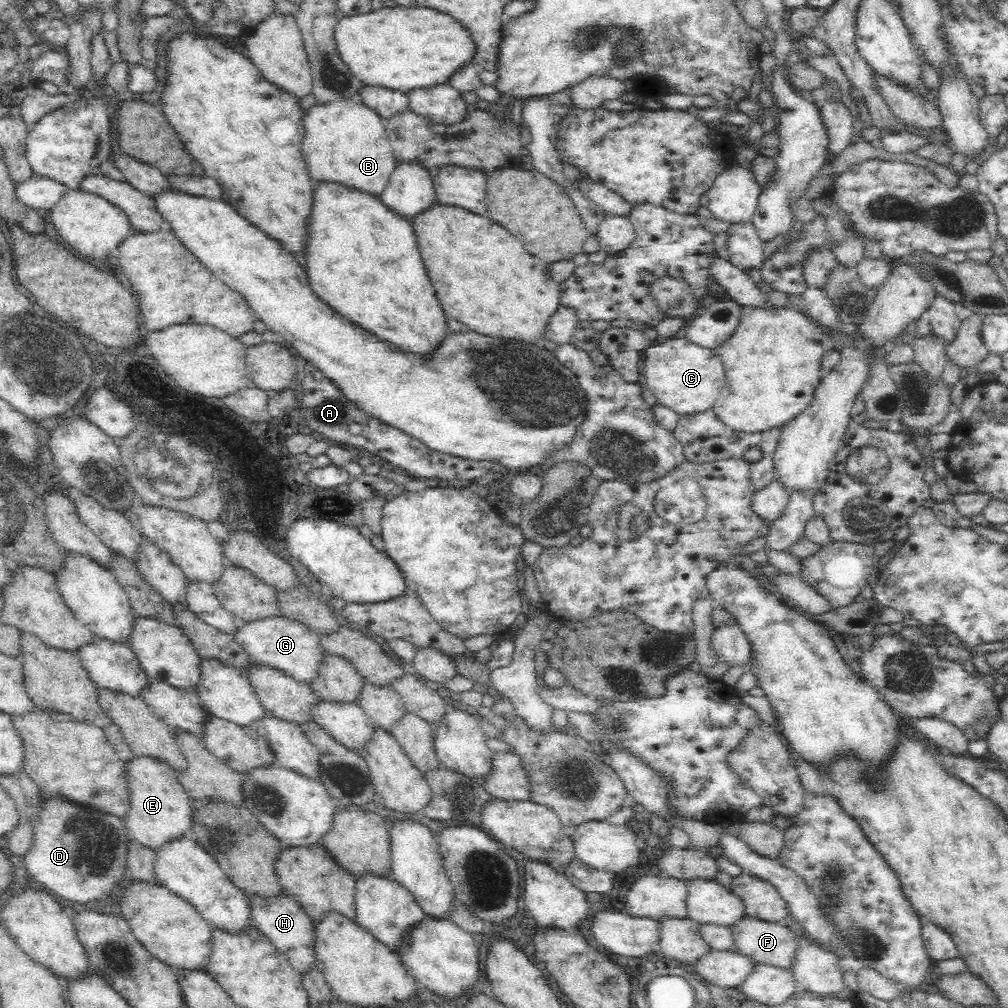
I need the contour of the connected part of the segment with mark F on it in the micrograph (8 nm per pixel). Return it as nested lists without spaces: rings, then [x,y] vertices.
[[[744,914],[731,924],[734,950],[748,956],[754,963],[789,968],[797,945],[797,934],[791,928],[781,926],[778,921],[768,922]]]

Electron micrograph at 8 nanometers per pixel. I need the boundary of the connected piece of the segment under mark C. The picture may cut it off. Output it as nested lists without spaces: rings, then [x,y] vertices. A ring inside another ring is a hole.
[[[681,334],[653,342],[644,350],[643,388],[654,394],[657,403],[679,415],[704,412],[713,408],[726,384],[724,366],[708,348],[690,342]]]

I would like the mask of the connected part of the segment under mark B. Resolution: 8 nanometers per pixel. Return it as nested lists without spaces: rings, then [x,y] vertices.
[[[359,98],[317,102],[303,116],[305,130],[302,154],[312,181],[336,181],[367,193],[379,195],[396,167],[384,118]]]

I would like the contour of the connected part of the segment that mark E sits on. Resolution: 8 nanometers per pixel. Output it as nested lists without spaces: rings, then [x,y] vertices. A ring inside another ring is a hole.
[[[133,756],[130,760],[124,761],[124,765],[128,808],[121,816],[121,821],[128,836],[154,850],[164,841],[190,831],[192,799],[178,781],[176,770],[155,756]]]

